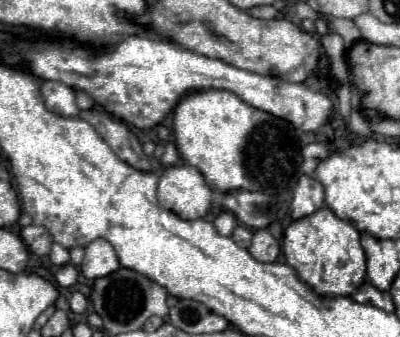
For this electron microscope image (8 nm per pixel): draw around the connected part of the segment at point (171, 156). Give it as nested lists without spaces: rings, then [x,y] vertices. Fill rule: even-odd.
[[[166,142],[166,152],[162,154],[160,162],[162,162],[164,166],[172,166],[172,164],[178,162],[178,150],[176,150],[176,146],[174,146],[172,142]]]

